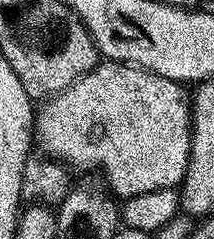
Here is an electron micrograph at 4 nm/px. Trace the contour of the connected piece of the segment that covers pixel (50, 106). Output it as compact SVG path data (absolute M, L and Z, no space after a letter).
M100 62L96 67L84 76L80 76L69 88L63 88L55 96L45 99L44 104L39 105L34 116L34 140L40 144L45 153L53 160L59 160L61 164L69 169L77 168L80 172L96 172L101 168L104 171L103 183L107 191L116 198L127 198L138 194L150 194L150 190L162 190L163 188L176 188L184 183L184 174L188 169L190 160L190 142L192 141L192 105L189 93L184 93L185 85L178 80L171 80L162 74L154 74L145 68L137 68L135 64L122 64L119 62Z

